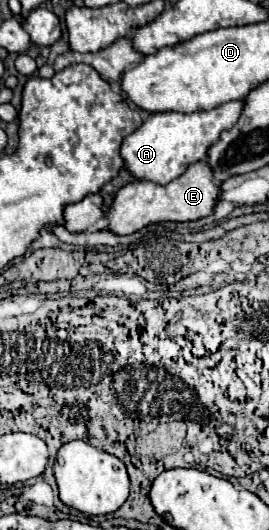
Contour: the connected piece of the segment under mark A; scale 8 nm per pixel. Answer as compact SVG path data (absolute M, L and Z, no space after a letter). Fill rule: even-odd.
M226 102L212 110L182 114L182 112L156 112L150 114L144 124L124 138L120 146L120 156L124 168L136 180L150 180L154 184L168 184L178 178L190 164L204 160L206 150L220 138L224 130L230 130L242 110L242 102Z

